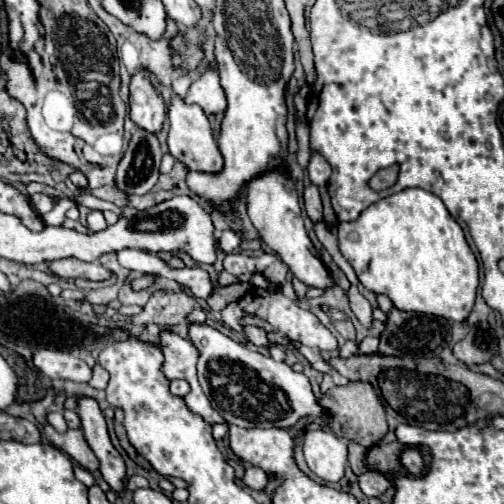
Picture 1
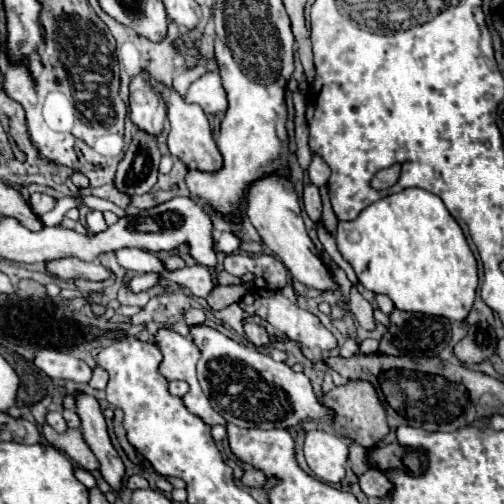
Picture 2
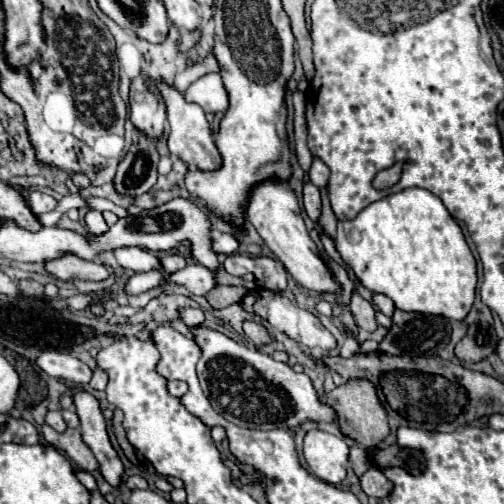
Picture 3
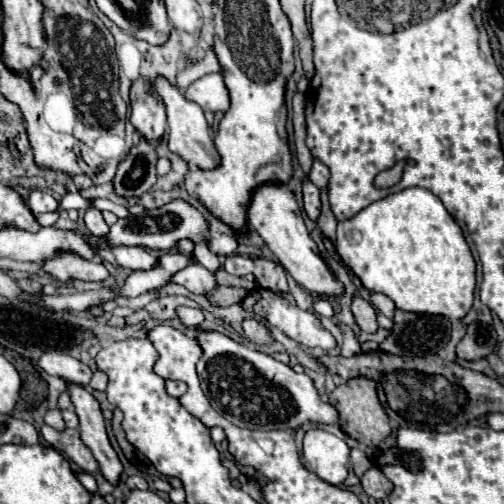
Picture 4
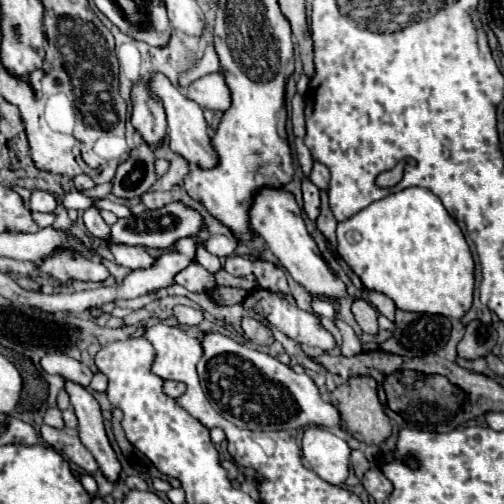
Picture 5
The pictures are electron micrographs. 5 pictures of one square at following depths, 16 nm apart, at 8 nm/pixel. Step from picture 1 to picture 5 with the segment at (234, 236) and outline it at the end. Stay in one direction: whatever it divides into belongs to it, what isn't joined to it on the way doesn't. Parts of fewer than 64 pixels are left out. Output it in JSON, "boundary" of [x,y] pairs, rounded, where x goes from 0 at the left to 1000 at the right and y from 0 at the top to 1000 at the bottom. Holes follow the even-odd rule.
{"boundary":[[[417,468],[409,476],[409,492],[429,508],[456,508],[468,496],[468,472],[464,468]]]}

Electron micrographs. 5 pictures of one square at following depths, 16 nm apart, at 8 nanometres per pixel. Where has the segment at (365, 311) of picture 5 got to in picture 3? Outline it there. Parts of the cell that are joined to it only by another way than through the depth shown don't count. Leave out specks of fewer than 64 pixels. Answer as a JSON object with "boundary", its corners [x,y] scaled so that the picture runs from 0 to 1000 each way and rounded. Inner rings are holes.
{"boundary":[[[710,575],[698,579],[698,591],[694,591],[694,619],[702,623],[702,631],[706,631],[706,639],[710,639],[714,651],[722,651],[722,655],[730,655],[730,659],[746,655],[742,611],[738,611],[738,603],[734,603],[730,595],[722,595],[722,591],[710,583]]]}

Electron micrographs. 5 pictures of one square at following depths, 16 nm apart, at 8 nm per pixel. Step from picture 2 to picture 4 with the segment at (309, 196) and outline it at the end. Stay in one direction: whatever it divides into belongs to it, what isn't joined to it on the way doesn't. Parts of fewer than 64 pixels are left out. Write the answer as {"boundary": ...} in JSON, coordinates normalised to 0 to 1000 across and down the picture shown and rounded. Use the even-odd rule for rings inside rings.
{"boundary":[[[603,361],[603,417],[611,425],[611,433],[631,437],[635,429],[635,377],[619,365],[619,361]]]}

